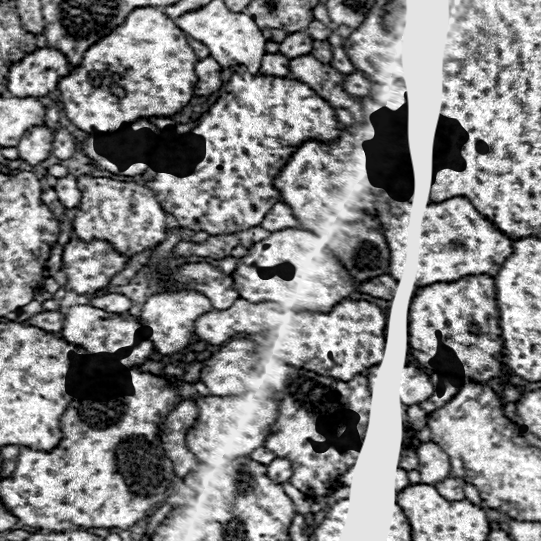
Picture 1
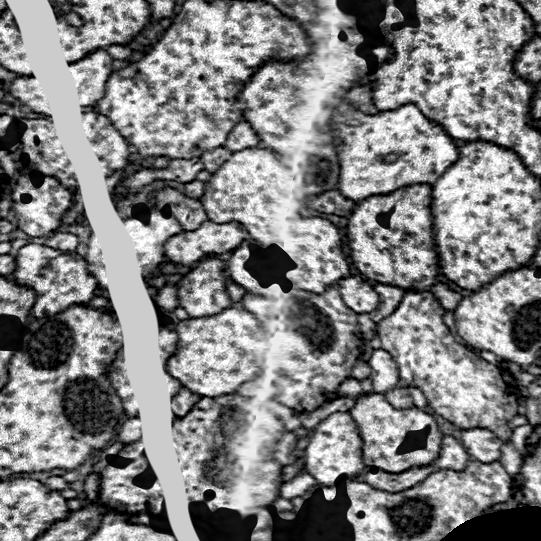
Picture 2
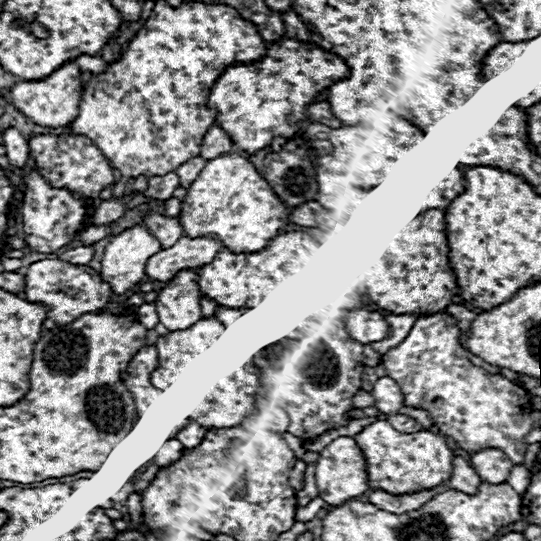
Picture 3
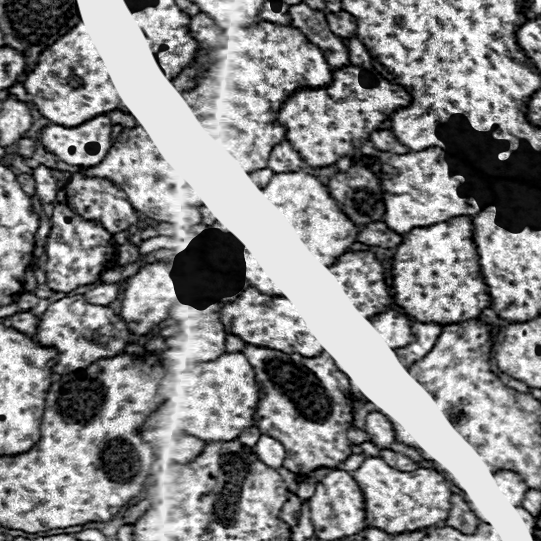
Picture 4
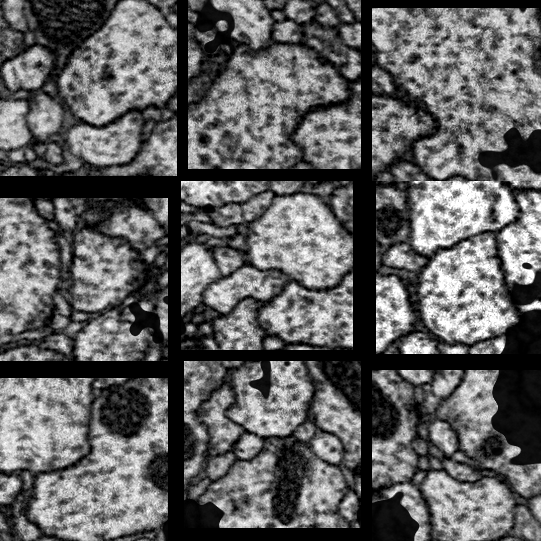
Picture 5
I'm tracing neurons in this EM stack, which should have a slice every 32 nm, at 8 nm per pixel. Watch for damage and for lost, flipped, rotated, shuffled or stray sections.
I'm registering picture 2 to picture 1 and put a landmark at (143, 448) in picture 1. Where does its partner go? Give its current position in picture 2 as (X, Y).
(90, 387)

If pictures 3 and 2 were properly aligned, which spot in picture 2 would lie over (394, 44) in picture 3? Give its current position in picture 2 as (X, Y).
(438, 26)

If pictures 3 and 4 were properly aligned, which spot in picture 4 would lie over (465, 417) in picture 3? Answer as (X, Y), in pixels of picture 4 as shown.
(487, 436)

